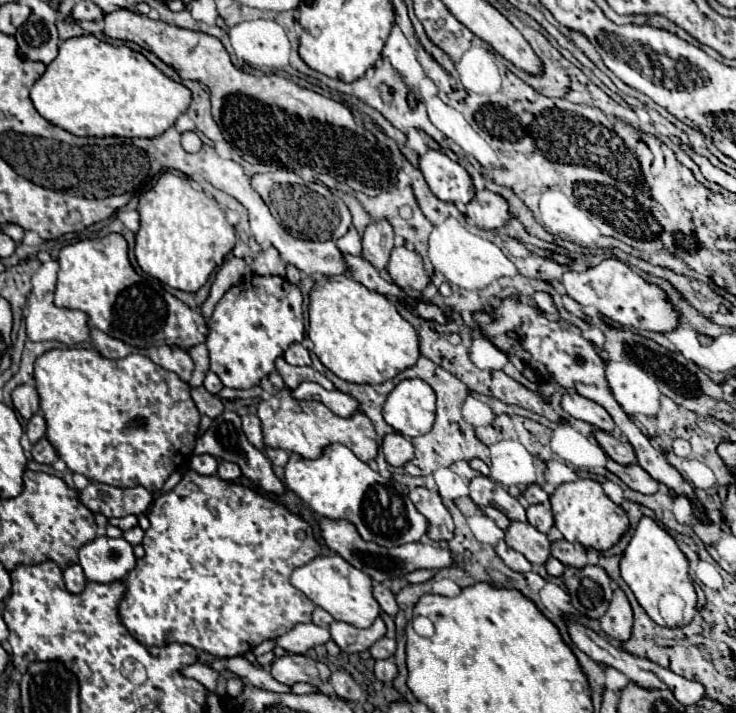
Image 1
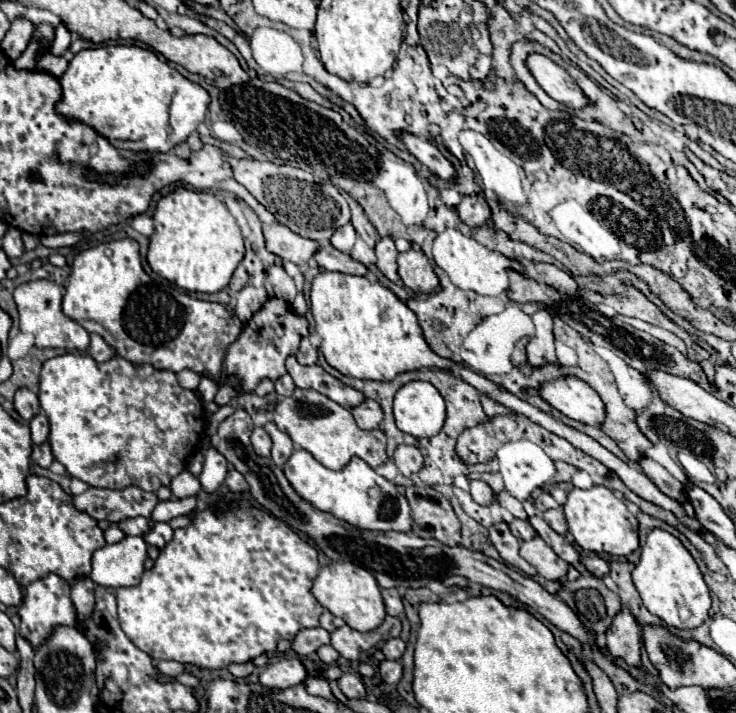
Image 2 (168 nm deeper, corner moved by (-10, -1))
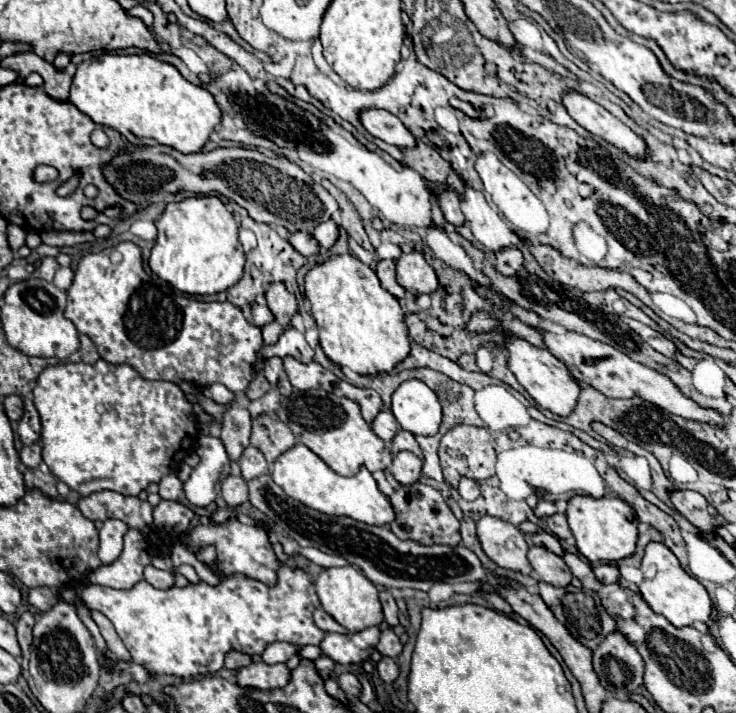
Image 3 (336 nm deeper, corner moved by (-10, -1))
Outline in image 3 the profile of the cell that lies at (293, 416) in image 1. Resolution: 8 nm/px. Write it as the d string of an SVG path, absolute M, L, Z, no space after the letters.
M294 390L292 396L282 398L278 418L292 430L300 444L312 448L312 452L342 476L354 476L360 466L376 472L386 470L392 464L390 446L374 434L370 424L362 418L360 406L350 398L340 398L324 390Z

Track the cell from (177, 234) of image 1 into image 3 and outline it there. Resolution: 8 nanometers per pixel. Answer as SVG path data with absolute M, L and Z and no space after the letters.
M192 196L170 202L156 222L158 238L148 260L152 272L186 294L218 294L244 274L245 252L238 242L238 224L216 196Z

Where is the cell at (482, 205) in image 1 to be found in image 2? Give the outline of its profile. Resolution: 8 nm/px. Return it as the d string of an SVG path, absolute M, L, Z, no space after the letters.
M464 196L456 210L458 210L458 216L462 218L462 222L468 224L470 228L492 224L490 222L492 208L490 208L490 204L486 202L484 196Z

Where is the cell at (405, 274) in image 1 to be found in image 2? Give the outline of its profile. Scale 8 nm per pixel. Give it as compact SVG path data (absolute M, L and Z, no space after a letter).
M408 250L398 254L398 274L404 286L420 294L430 294L438 286L438 278L428 258L420 250Z

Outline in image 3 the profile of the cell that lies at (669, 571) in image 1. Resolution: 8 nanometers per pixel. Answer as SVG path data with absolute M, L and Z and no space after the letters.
M650 542L646 546L644 558L642 558L642 572L650 572L650 576L638 586L642 598L650 604L650 608L656 614L662 614L668 618L670 624L676 628L692 626L694 622L708 622L712 612L712 600L706 592L706 588L692 576L688 576L678 558L672 554L672 550L662 542Z

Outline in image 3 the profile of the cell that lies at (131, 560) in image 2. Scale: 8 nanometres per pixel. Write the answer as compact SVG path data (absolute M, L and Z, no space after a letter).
M128 530L124 536L124 550L120 558L110 566L100 566L92 572L92 584L102 584L110 588L132 588L142 580L144 566L152 562L148 542L136 530Z

